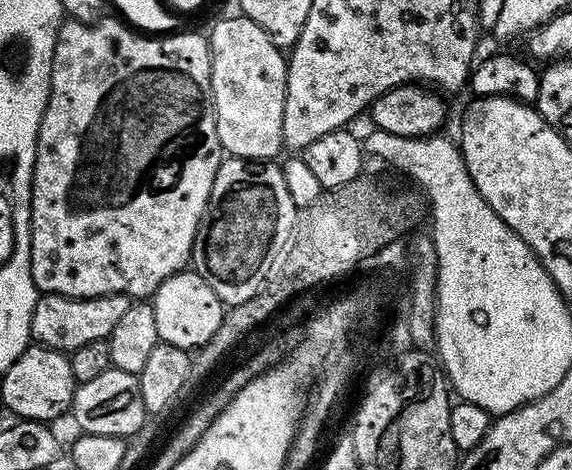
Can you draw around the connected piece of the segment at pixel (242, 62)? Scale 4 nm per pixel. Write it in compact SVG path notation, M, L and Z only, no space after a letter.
M243 16L220 18L207 35L212 53L212 103L216 113L216 127L221 151L234 158L249 160L272 160L279 150L285 149L282 136L282 108L286 108L286 80L288 64L285 51L273 44L270 36L254 24L254 20Z

